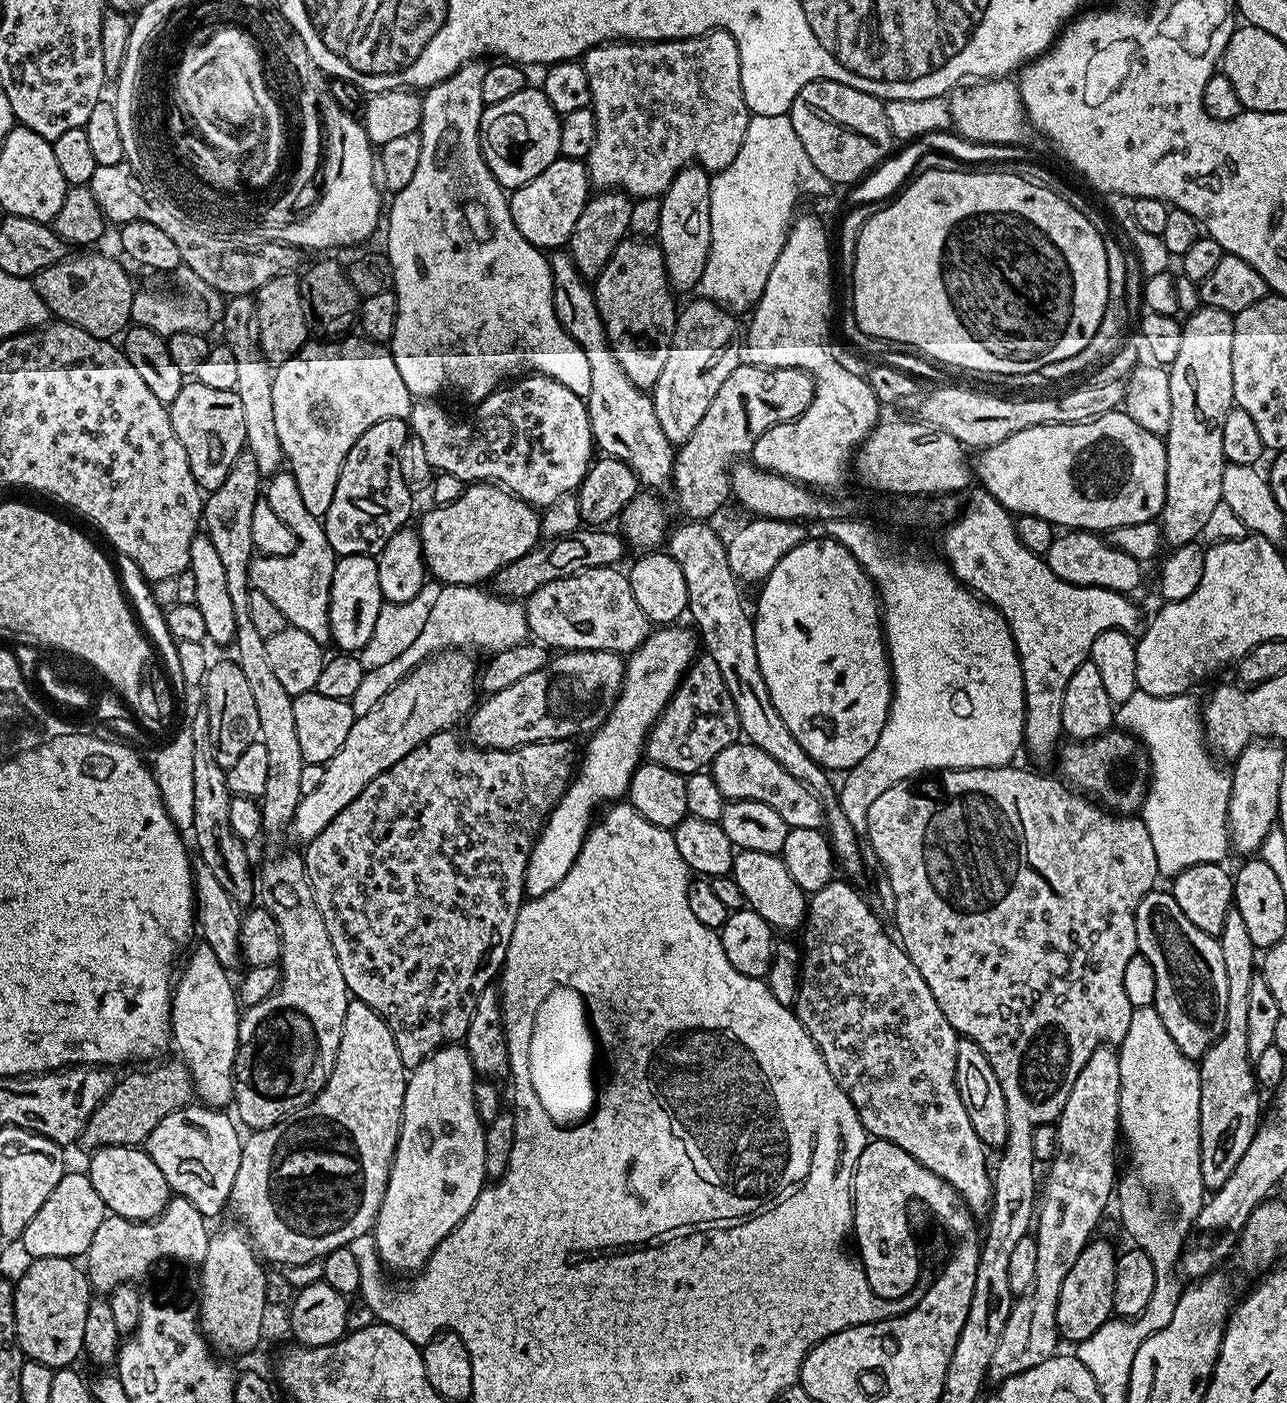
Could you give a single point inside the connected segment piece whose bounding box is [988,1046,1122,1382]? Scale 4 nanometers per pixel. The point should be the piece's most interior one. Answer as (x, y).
(1080, 1183)

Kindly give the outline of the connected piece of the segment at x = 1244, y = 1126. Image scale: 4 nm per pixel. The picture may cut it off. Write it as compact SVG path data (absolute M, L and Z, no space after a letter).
M1235 910L1226 914L1218 939L1222 950L1222 963L1226 966L1226 1026L1224 1033L1212 1043L1210 1050L1206 1050L1206 1054L1198 1061L1200 1069L1200 1165L1202 1166L1202 1182L1208 1190L1222 1187L1226 1178L1234 1174L1234 1166L1242 1162L1242 1154L1246 1154L1250 1142L1254 1142L1256 1127L1262 1119L1262 1104L1260 1108L1262 1092L1256 1082L1254 1061L1248 1057L1246 1050L1246 1034L1248 1033L1246 1009L1250 1003L1250 982L1258 974L1258 950L1254 942L1250 942L1250 930L1246 926L1246 921L1242 919L1242 914L1238 914Z

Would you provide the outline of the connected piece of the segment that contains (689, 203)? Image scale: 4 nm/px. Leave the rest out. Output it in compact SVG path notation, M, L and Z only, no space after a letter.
M689 166L670 182L661 199L661 226L658 243L664 255L668 283L677 293L697 287L711 250L710 220L711 179L699 166Z

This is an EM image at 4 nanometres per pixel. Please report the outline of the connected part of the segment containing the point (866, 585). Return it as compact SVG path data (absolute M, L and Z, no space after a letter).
M808 538L795 546L763 581L756 612L754 608L756 649L770 698L802 750L825 770L849 770L862 762L882 734L889 714L890 669L877 585L846 546L823 539Z

